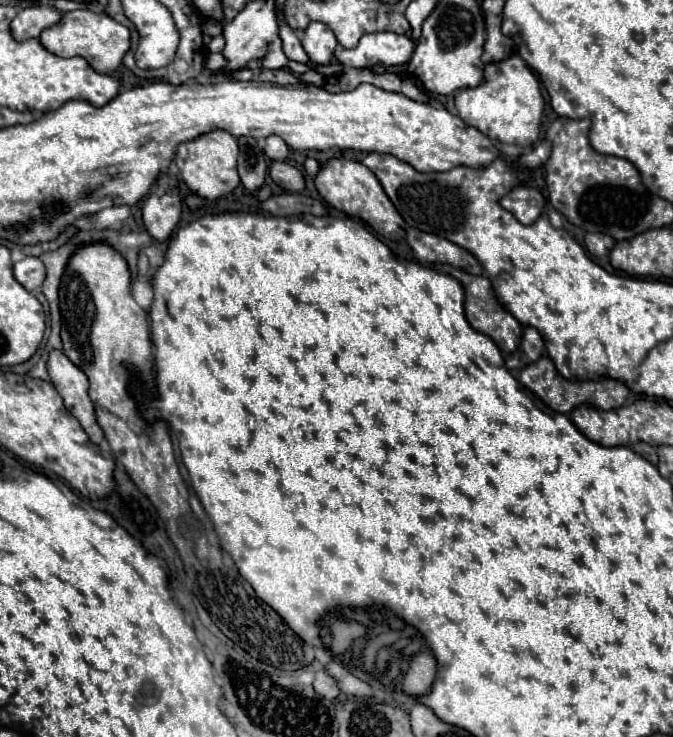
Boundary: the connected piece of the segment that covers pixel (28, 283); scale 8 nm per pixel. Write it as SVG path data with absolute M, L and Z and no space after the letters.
M24 257L22 261L14 263L14 277L22 287L26 287L28 291L34 291L46 279L44 263L38 257Z

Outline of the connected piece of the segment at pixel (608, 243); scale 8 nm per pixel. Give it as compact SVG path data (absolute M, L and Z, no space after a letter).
M588 233L584 241L586 241L588 251L590 251L592 255L596 255L596 257L608 255L610 249L614 247L614 243L616 243L614 239L610 239L608 235L602 235L602 233Z

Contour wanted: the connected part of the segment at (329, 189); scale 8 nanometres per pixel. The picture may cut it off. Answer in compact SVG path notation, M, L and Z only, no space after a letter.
M328 159L316 173L316 189L320 193L320 197L330 203L334 209L344 211L350 217L358 217L364 223L368 223L378 235L386 237L386 239L404 239L406 231L404 231L404 219L400 217L400 213L396 211L396 207L392 205L392 201L386 197L380 181L376 179L376 175L364 167L360 161L354 159Z

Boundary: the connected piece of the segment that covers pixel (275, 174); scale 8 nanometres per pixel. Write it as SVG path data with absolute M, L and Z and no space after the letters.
M284 161L272 163L270 177L272 177L272 181L276 185L280 185L288 193L298 193L298 191L304 191L304 187L306 187L302 171L298 171L296 167L292 167L292 165L284 163Z

